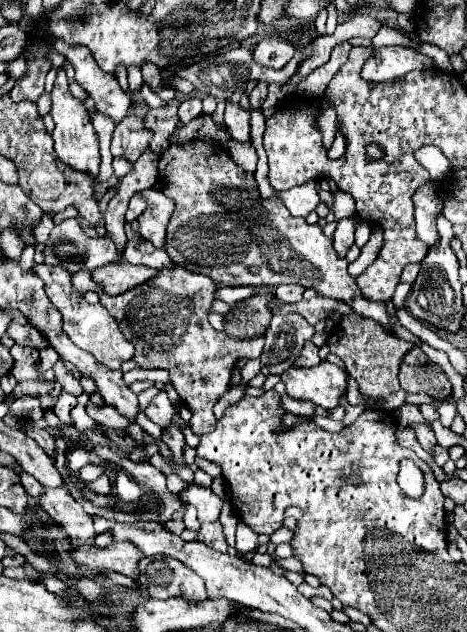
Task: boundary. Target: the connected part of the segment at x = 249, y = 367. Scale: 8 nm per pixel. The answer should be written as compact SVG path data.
M260 359L249 360L241 371L242 380L240 384L248 384L261 372L261 367Z

